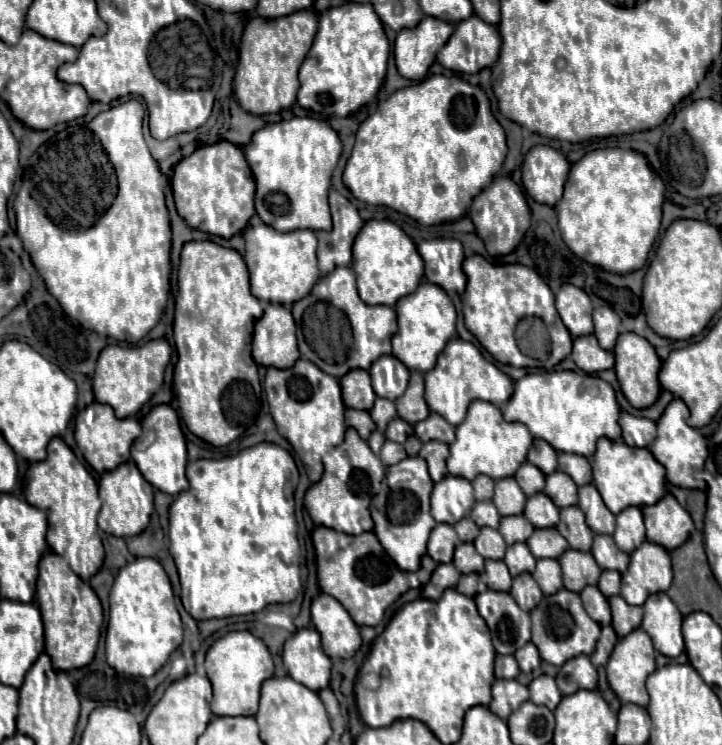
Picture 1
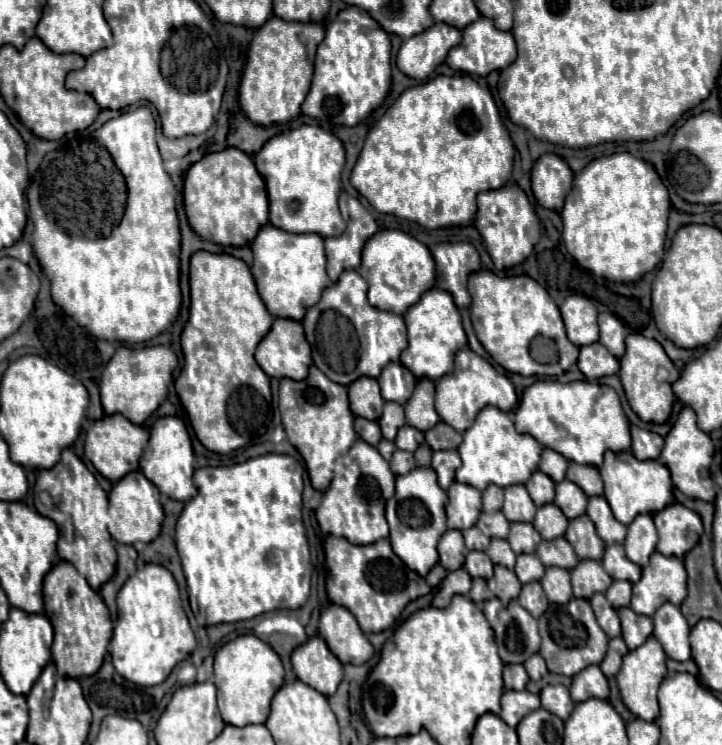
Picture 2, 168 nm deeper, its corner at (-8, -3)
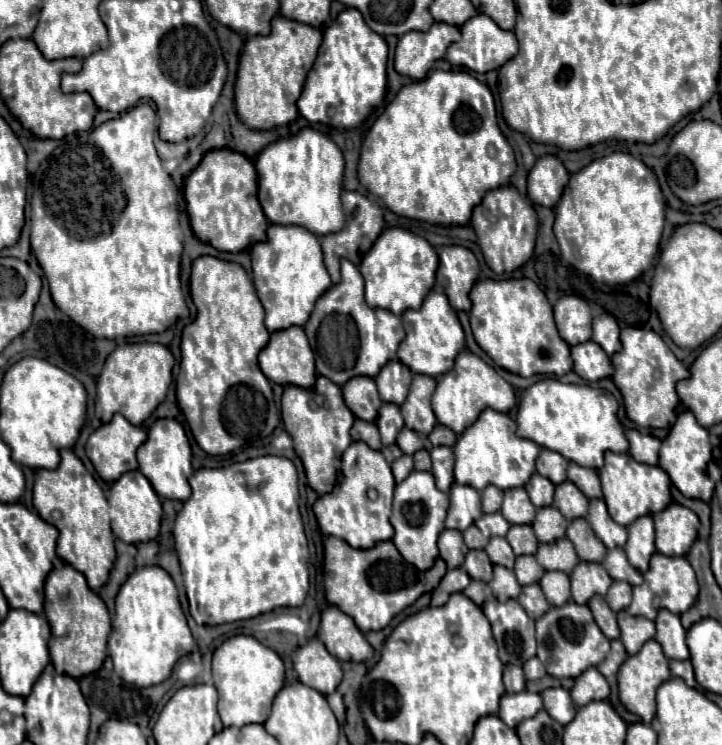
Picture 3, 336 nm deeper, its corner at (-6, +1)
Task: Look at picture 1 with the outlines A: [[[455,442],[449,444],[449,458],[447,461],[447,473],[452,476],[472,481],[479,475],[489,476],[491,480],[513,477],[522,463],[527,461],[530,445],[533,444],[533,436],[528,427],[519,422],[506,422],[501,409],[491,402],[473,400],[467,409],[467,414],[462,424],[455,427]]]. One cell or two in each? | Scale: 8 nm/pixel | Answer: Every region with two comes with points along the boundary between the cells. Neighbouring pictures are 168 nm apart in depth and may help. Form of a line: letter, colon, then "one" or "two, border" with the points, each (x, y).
A: one

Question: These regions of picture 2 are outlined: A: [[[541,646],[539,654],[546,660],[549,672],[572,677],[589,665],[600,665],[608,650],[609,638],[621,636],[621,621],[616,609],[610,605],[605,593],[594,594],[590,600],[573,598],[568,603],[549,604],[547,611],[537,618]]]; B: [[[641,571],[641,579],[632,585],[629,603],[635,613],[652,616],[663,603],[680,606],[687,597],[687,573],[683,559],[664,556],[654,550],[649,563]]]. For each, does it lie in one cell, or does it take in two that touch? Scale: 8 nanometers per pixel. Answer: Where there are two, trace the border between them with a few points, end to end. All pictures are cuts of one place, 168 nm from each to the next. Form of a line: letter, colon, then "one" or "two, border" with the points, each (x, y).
A: two, border (589, 600), (588, 602), (593, 610), (594, 617), (608, 638)
B: one

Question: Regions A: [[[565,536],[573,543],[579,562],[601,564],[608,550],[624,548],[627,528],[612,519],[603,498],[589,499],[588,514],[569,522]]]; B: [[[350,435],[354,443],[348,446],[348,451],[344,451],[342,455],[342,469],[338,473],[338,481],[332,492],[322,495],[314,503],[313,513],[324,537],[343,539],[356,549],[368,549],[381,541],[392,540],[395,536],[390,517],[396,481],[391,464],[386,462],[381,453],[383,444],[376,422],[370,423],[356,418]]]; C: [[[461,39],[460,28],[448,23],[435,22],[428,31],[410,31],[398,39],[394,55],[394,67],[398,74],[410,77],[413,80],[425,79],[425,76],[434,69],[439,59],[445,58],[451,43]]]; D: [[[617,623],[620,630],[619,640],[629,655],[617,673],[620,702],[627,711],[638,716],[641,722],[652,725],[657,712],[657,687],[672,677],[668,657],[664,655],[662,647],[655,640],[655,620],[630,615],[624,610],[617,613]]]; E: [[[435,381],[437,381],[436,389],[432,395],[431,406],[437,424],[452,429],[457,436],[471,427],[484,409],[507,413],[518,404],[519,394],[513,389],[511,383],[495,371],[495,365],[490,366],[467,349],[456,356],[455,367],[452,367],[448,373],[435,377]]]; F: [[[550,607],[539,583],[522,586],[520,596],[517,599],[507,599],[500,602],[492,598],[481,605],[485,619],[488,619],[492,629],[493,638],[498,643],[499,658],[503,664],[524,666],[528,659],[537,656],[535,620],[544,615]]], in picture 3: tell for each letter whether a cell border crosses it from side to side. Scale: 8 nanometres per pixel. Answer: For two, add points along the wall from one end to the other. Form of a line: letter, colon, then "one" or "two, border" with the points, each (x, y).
A: two, border (585, 517), (595, 536), (609, 549)
B: two, border (354, 441), (363, 440), (372, 448), (380, 450)
C: one
D: two, border (654, 640), (649, 639), (634, 654), (629, 656)
E: one
F: two, border (517, 599), (520, 606), (534, 620)

